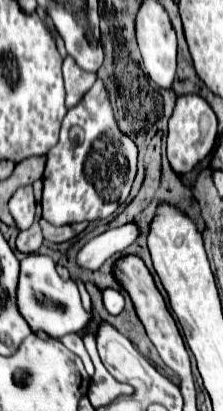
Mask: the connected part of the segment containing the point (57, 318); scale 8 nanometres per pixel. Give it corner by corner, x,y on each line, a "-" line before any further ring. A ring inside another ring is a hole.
29,254
21,260
17,284
17,308
33,332
45,332
51,338
61,338
71,332
83,332
93,320
93,314
81,306
79,290
73,280
61,280
55,262
49,256

